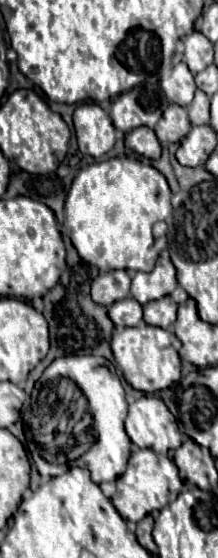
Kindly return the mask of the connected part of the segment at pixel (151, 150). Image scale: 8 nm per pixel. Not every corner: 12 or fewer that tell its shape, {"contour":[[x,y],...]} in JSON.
{"contour":[[148,126],[128,132],[124,144],[150,160],[160,158],[160,142]]}

